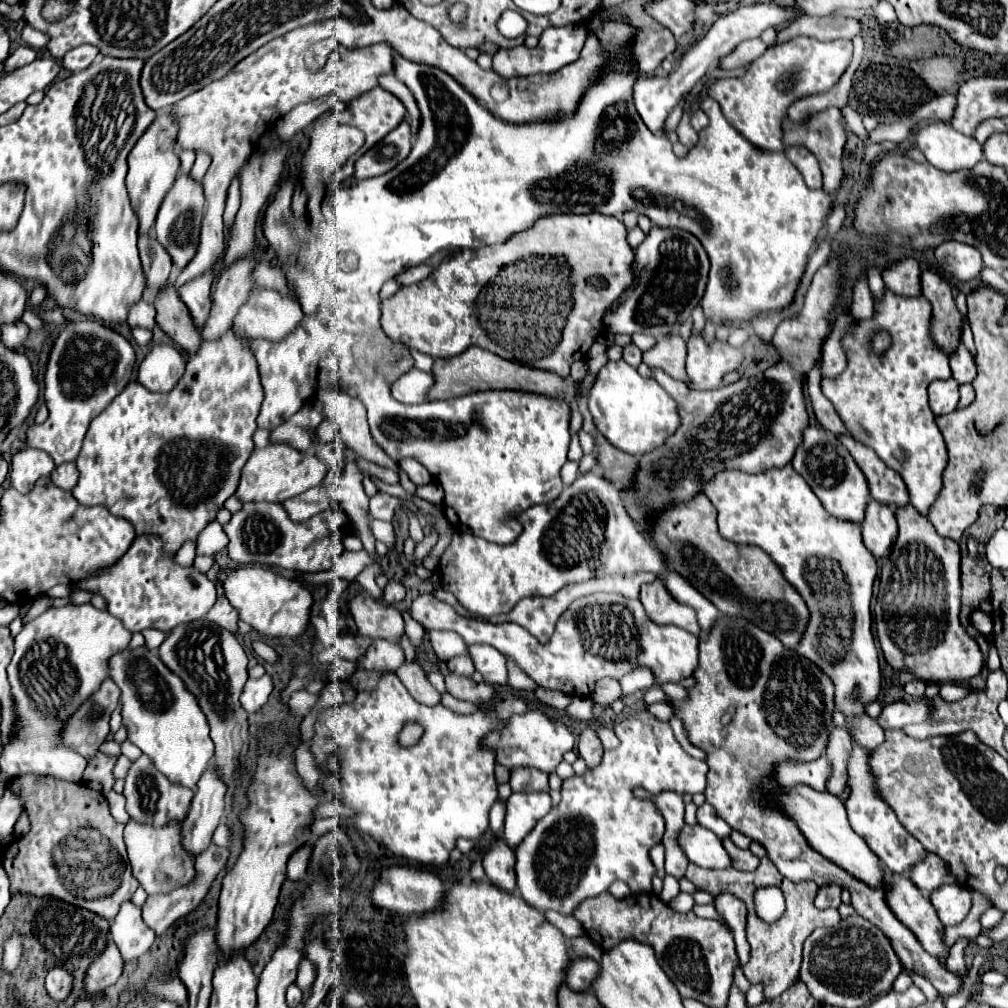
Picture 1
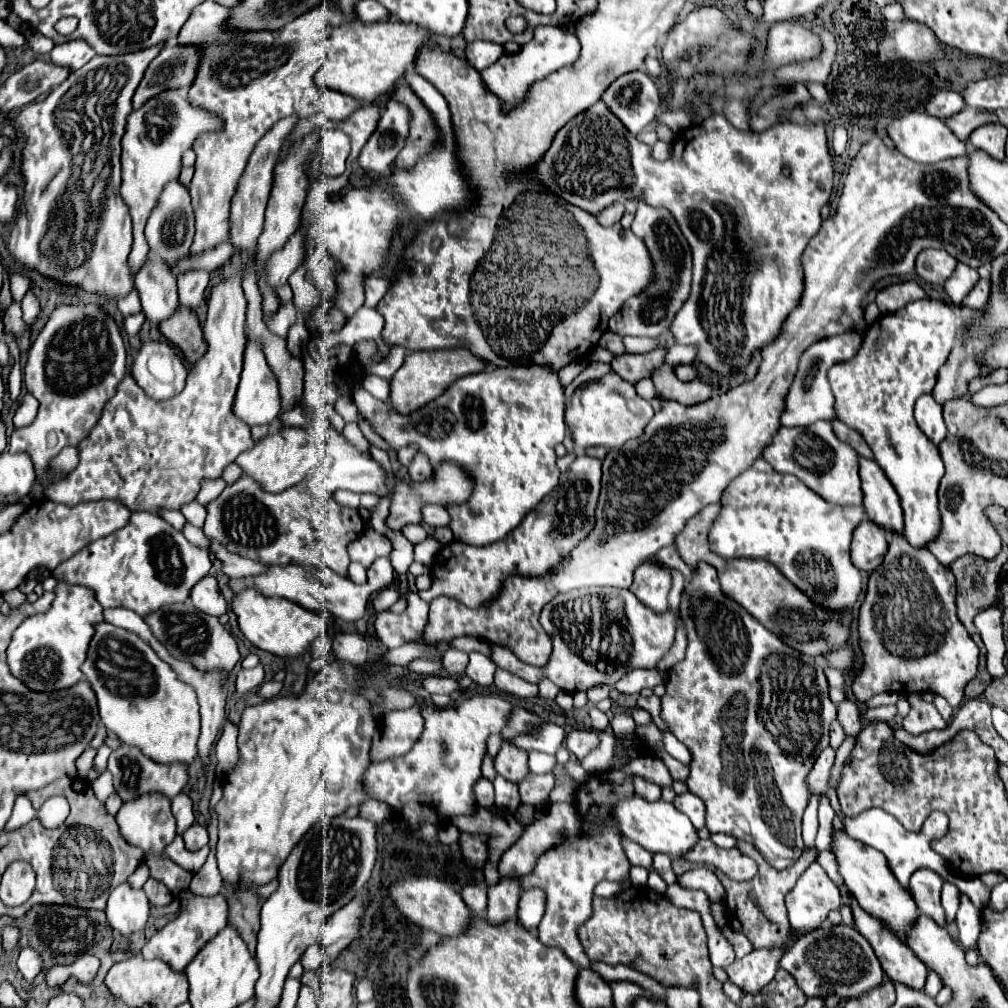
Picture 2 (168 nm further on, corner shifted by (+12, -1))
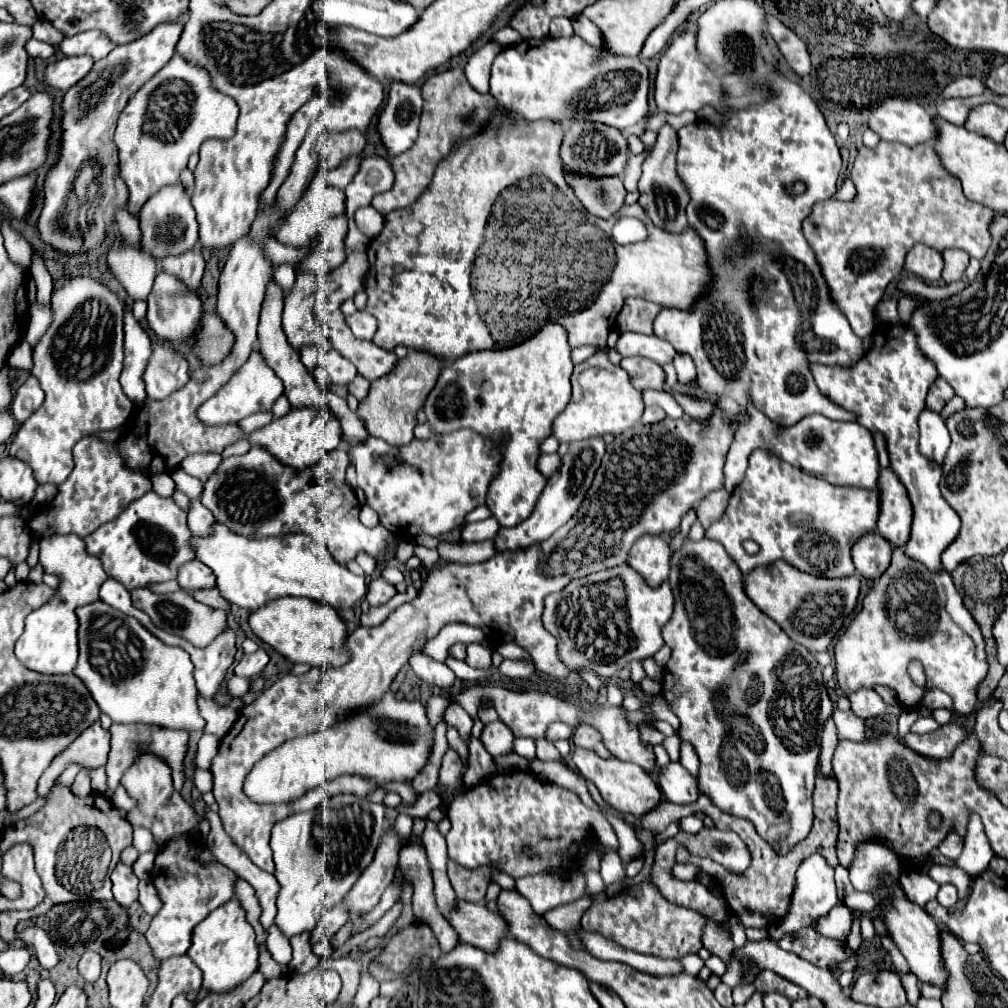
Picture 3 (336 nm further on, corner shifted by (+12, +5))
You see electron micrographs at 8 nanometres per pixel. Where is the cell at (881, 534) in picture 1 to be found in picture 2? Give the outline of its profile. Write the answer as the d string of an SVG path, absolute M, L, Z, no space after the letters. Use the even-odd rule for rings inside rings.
M865 520L853 532L851 544L851 560L861 570L871 574L875 568L881 566L887 554L887 530L873 526L873 522Z

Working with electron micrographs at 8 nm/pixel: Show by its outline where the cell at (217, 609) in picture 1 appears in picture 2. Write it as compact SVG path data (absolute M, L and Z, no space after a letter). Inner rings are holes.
M207 574L207 578L201 578L199 584L191 588L191 602L197 610L203 610L211 616L221 616L227 612L227 602L219 592L217 580Z

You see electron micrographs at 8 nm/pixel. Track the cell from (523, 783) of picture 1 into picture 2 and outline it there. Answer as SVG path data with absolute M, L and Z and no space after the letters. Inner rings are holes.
M503 740L497 756L493 758L495 770L499 776L511 780L511 782L521 782L529 774L527 766L527 752L519 750L511 740Z

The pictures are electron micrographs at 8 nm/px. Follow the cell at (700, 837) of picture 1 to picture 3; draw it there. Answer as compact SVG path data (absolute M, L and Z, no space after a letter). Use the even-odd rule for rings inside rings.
M575 748L573 762L583 778L595 782L603 800L611 808L617 808L623 814L631 814L639 820L643 814L651 812L661 802L661 790L659 790L657 782L645 770L641 770L637 764L627 764L627 762L619 762L619 760L611 760L611 758L603 760L595 752L589 752L583 748Z

